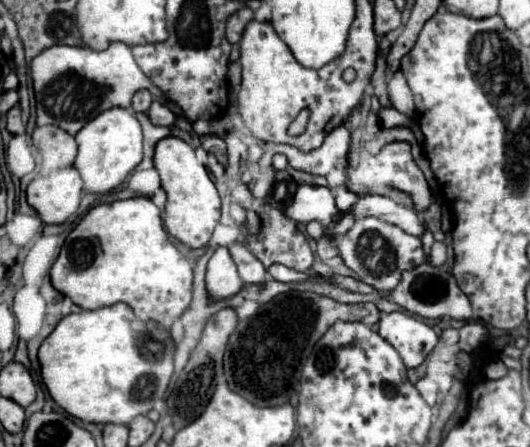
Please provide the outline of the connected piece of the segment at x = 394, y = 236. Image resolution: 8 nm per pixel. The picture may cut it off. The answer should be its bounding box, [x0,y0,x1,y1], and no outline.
[338,217,426,293]

